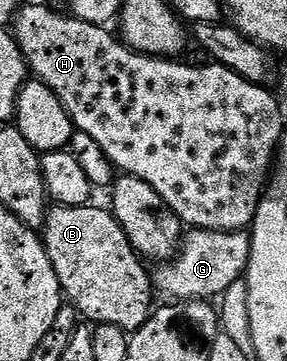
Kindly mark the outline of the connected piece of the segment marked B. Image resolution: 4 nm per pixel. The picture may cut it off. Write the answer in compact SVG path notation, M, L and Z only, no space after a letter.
M56 206L49 211L48 221L42 229L44 249L48 252L50 262L54 266L54 274L58 274L61 293L67 303L79 310L81 317L93 325L113 324L125 330L141 328L154 311L152 292L154 280L147 272L145 261L139 252L126 238L122 226L107 207L85 206L83 208L65 208Z

